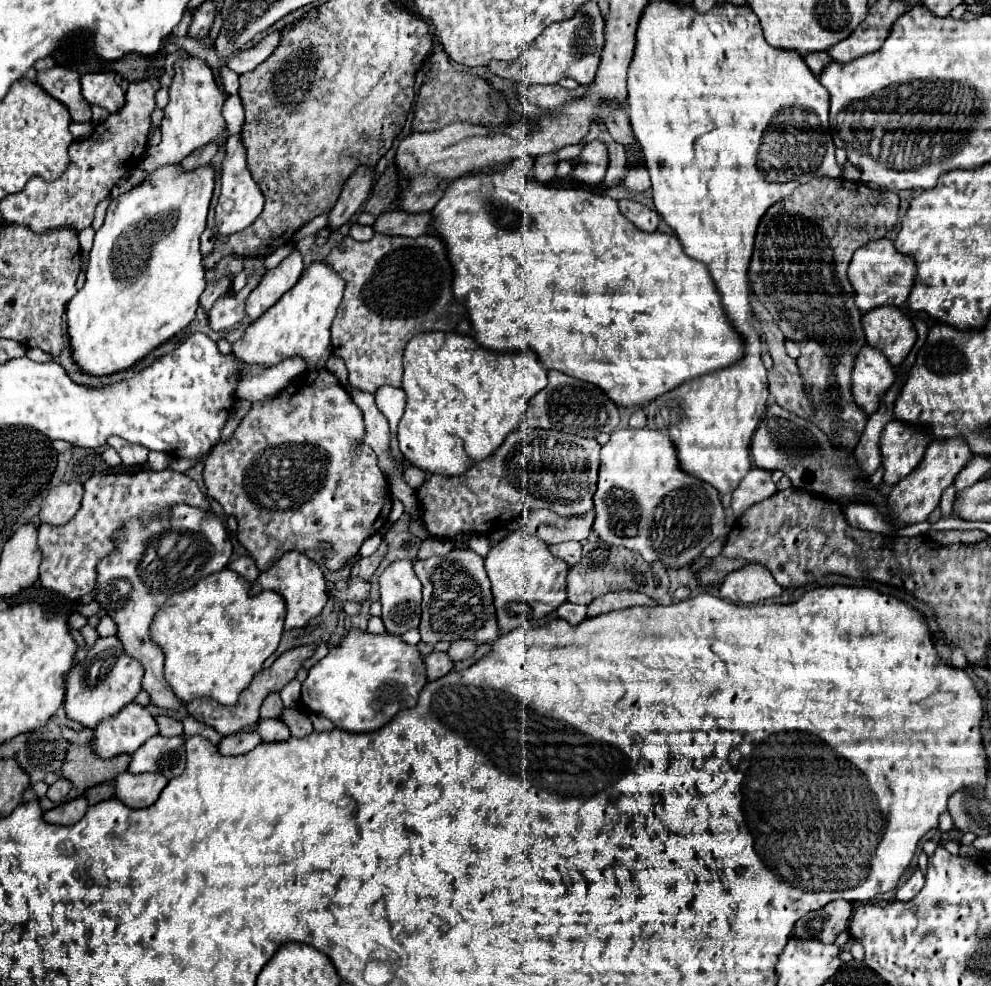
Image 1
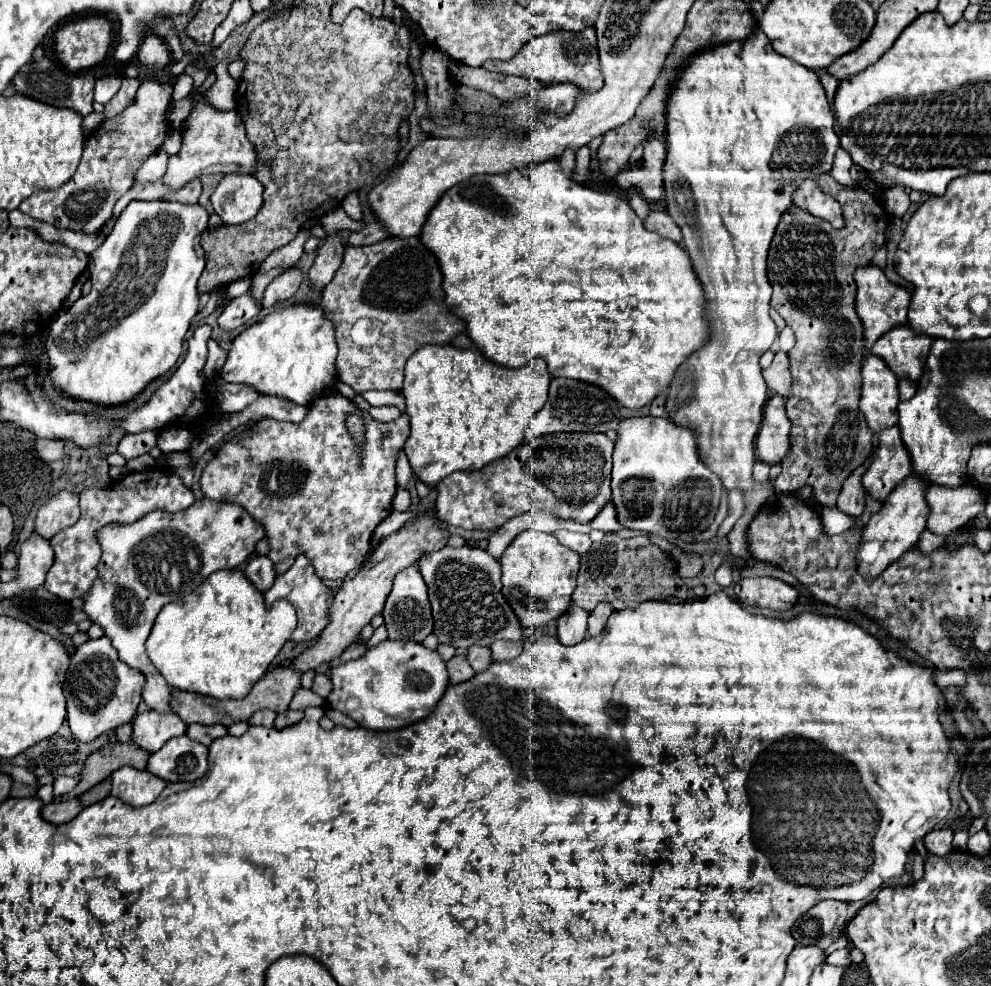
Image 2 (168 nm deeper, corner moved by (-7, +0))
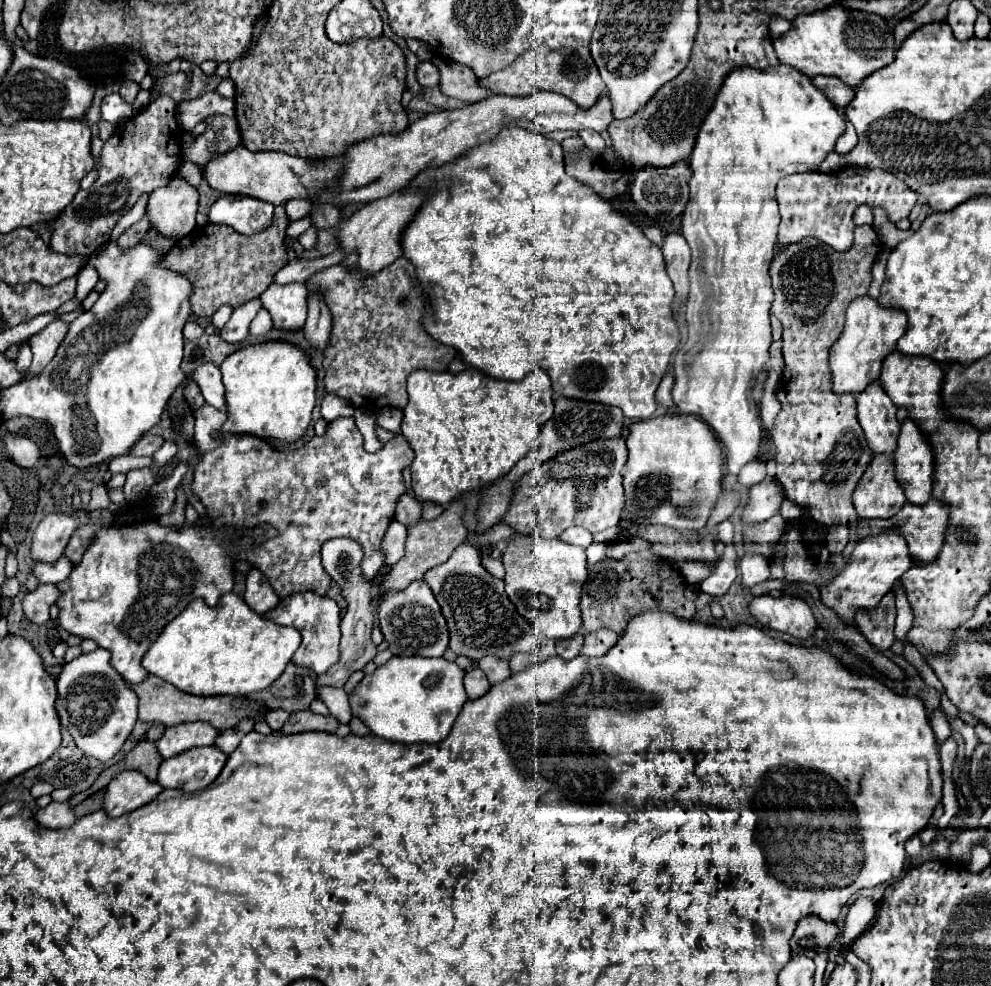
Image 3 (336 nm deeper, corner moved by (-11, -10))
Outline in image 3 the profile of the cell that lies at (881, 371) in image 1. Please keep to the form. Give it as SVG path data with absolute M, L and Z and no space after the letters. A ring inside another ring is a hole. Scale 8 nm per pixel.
M874 382L864 390L864 394L858 394L856 404L856 418L864 430L870 450L874 454L892 454L900 434L900 422L896 420L898 408L888 394L884 394L880 382Z

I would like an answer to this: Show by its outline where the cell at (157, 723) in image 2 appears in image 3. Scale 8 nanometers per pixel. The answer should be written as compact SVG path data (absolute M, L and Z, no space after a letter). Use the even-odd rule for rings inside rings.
M186 722L166 728L164 736L156 742L162 758L172 758L196 746L212 746L220 732L208 722Z

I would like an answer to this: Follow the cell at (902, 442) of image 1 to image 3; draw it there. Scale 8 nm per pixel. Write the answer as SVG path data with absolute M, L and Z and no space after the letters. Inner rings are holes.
M878 454L872 458L852 494L852 504L858 518L892 518L906 504L904 492L894 478L892 456Z

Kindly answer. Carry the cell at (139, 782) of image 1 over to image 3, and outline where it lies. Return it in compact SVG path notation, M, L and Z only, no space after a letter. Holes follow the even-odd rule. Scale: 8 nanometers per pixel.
M126 770L108 784L102 808L110 818L118 818L130 810L148 804L148 800L154 800L160 792L160 784L150 782L144 774L136 770Z

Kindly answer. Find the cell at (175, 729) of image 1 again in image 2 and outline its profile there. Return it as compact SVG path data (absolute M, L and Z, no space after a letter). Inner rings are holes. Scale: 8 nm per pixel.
M188 724L186 728L186 736L208 746L214 738L220 738L220 736L226 736L228 734L228 728L222 726L222 724L212 724L212 726L204 726L204 724Z

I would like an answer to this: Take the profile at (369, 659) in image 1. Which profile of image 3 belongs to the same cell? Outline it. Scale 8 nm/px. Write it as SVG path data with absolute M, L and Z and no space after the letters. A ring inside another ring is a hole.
M392 656L374 674L364 676L354 694L350 694L352 714L380 738L404 744L438 744L450 734L456 716L468 700L462 684L464 674L456 662L444 658Z

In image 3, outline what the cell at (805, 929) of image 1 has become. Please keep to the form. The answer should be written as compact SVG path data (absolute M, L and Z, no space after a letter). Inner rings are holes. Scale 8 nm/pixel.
M816 916L802 918L790 940L792 954L802 954L814 958L816 954L828 950L838 938L838 926L834 922L824 922Z

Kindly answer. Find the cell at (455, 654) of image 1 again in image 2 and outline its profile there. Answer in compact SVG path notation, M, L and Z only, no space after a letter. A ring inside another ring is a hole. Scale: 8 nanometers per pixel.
M470 646L466 650L466 660L468 664L476 670L476 672L482 672L490 666L490 648L482 648L482 646Z

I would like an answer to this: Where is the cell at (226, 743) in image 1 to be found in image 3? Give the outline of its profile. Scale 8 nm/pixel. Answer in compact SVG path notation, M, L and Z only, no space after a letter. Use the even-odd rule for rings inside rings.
M270 710L264 720L270 724L270 728L272 728L274 732L278 732L288 718L290 718L290 712L286 712L286 710Z

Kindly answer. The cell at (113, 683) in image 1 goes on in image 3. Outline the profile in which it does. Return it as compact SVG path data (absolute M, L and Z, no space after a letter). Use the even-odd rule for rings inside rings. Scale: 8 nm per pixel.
M98 648L64 664L60 676L56 678L56 688L56 712L60 724L70 732L76 746L84 754L102 762L114 758L130 736L138 714L136 694L124 686L124 678L110 666L110 654L104 648Z

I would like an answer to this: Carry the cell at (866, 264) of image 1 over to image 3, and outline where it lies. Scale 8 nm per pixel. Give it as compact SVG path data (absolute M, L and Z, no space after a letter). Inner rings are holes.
M870 296L856 298L846 310L846 322L840 338L830 346L830 374L834 394L860 394L868 384L880 378L882 362L888 354L896 352L896 342L906 330L906 318L902 310L882 308Z

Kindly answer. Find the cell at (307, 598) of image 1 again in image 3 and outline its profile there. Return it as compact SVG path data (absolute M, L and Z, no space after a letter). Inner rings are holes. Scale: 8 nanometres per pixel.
M302 592L302 594L292 594L284 598L274 610L266 614L272 622L280 626L292 626L302 634L302 644L296 650L292 662L296 666L304 666L314 670L316 674L324 674L332 664L338 662L340 656L340 608L338 604L328 598L328 596L318 596L314 592Z

